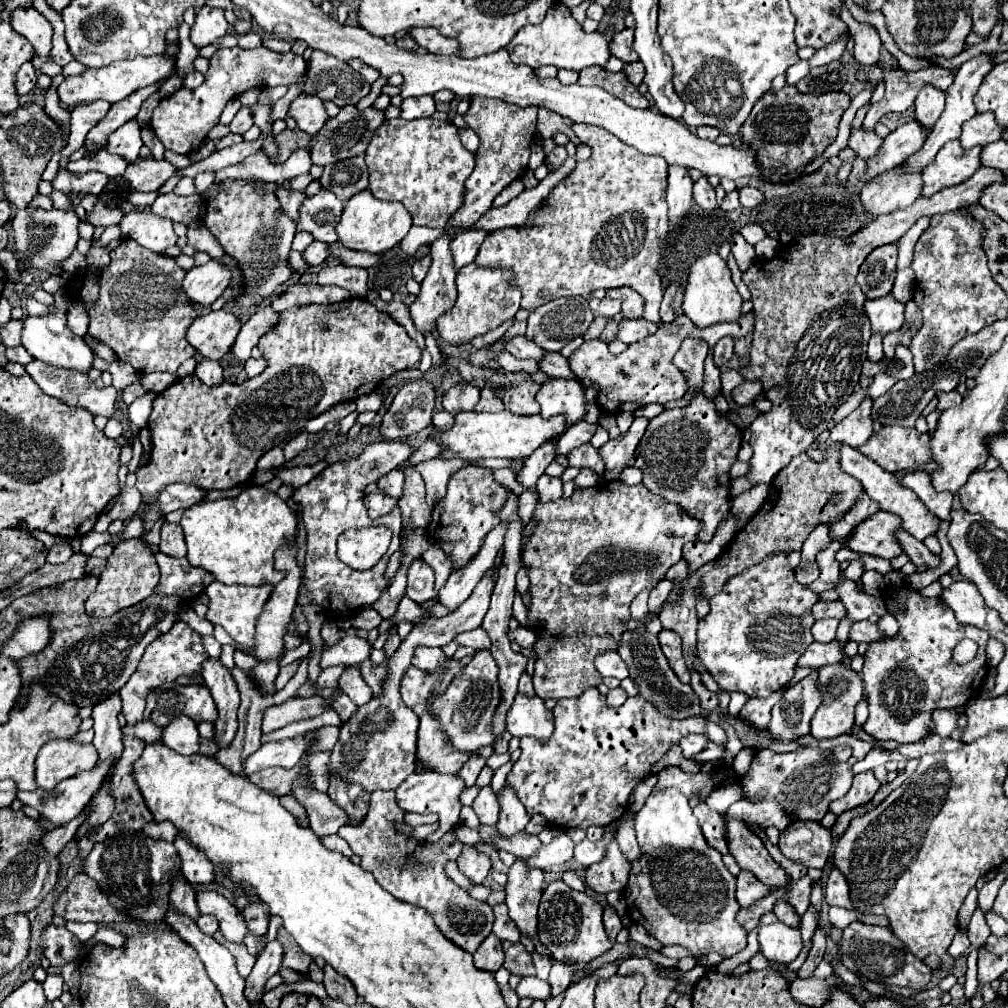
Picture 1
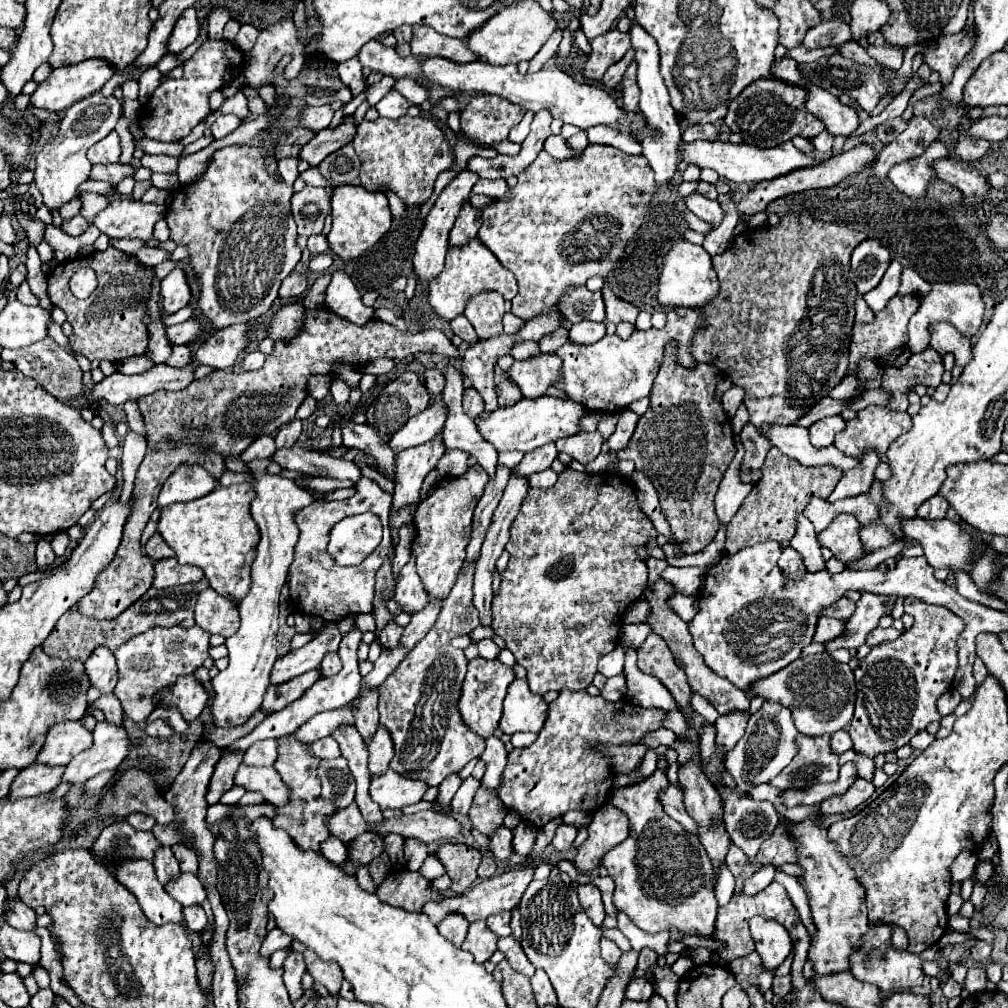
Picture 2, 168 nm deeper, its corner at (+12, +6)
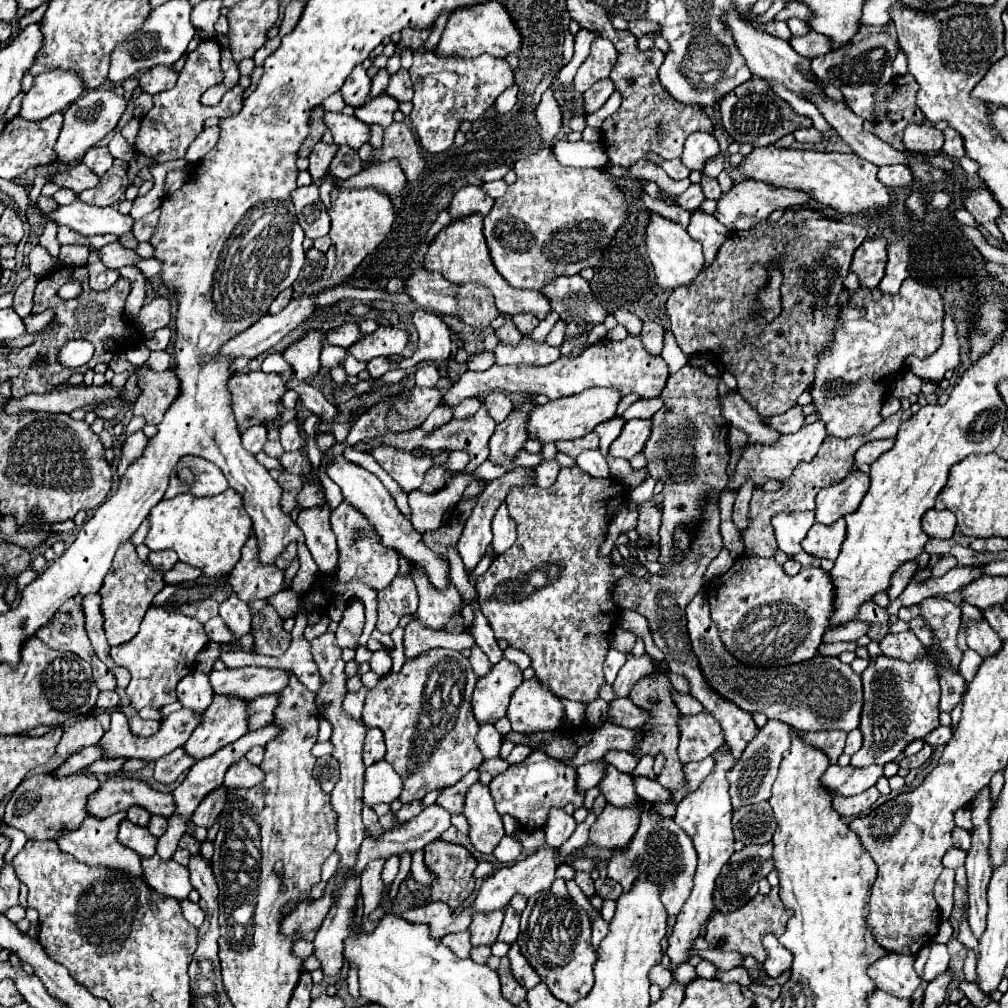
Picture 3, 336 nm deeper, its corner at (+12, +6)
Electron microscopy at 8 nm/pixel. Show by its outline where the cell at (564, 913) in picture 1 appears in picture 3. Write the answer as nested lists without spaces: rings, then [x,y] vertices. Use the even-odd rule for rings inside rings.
[[[557,878],[549,890],[537,892],[527,900],[527,908],[521,912],[517,944],[527,962],[561,1002],[571,1006],[593,988],[593,966],[597,956],[591,946],[591,922],[587,912],[571,900],[563,878]]]

